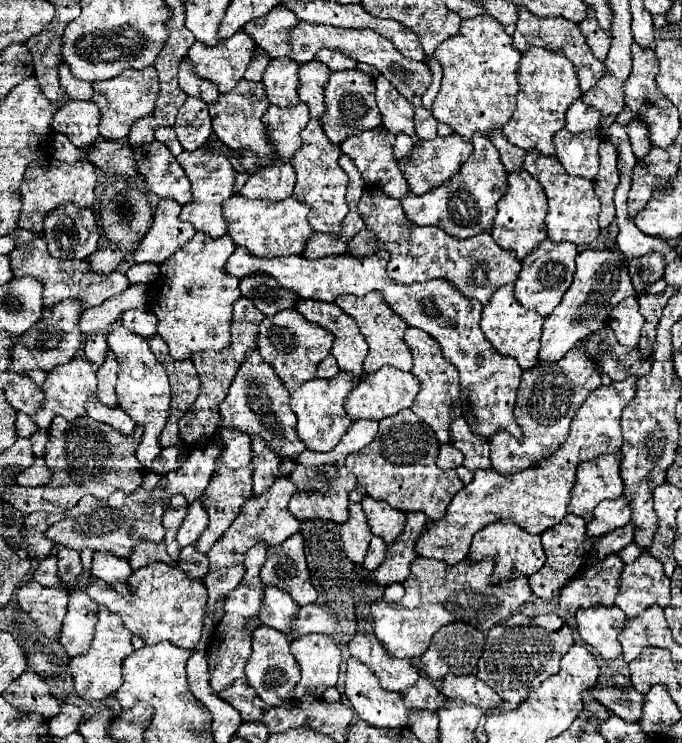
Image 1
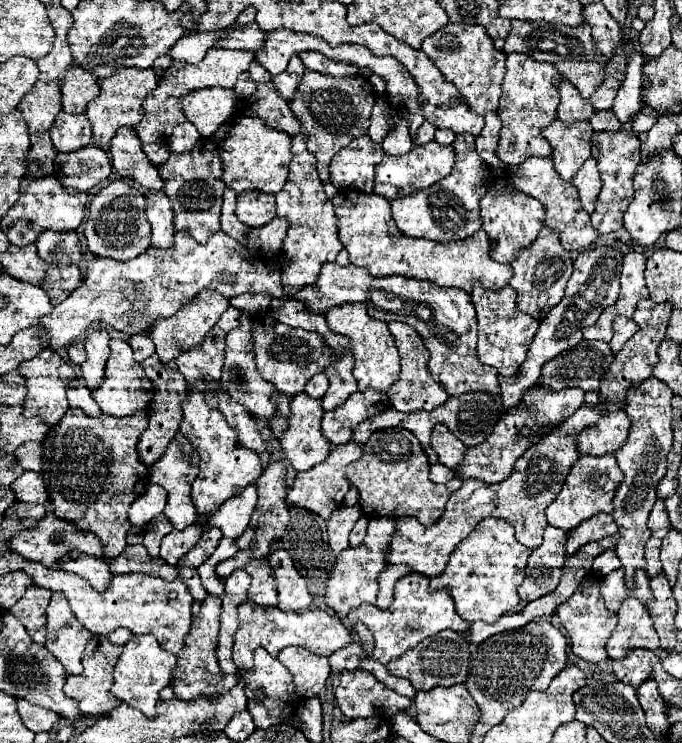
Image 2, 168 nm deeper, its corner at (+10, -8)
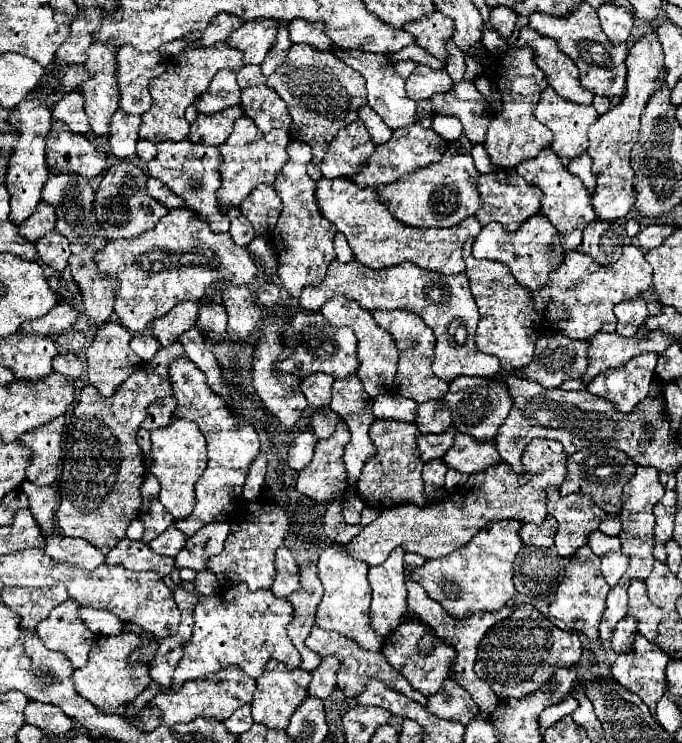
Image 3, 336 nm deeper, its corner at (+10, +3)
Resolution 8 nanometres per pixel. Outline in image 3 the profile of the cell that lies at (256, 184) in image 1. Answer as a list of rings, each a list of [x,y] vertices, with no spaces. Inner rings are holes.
[[[258,185],[240,205],[242,215],[248,217],[252,223],[256,237],[270,239],[276,227],[276,221],[280,217],[282,201],[272,185]]]

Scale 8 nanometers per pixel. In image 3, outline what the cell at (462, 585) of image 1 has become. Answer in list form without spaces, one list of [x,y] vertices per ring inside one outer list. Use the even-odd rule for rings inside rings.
[[[324,657],[318,669],[314,671],[314,679],[308,685],[308,695],[318,699],[328,699],[336,685],[336,673],[338,673],[338,661],[336,657]]]

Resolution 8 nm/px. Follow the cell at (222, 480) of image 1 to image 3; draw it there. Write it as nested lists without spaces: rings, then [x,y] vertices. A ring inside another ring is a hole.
[[[212,523],[200,529],[196,535],[188,537],[184,549],[176,557],[176,569],[188,567],[192,571],[204,571],[206,561],[212,555],[222,553],[228,533],[230,533],[228,523]]]

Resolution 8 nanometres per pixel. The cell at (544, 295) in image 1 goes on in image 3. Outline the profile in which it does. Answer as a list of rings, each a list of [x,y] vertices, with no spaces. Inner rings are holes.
[[[536,213],[528,221],[524,221],[524,225],[520,225],[520,229],[516,229],[514,233],[506,233],[502,225],[498,223],[484,225],[476,237],[472,255],[476,259],[492,259],[492,261],[500,261],[508,265],[512,275],[524,289],[536,291],[544,287],[544,283],[548,281],[548,273],[560,265],[564,257],[564,249],[562,249],[562,241],[554,225],[544,215]]]

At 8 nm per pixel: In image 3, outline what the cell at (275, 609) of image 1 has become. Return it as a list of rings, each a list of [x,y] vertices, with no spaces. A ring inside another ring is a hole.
[[[250,501],[230,523],[230,535],[226,539],[224,551],[218,557],[208,561],[208,569],[218,575],[218,581],[246,583],[248,589],[270,589],[276,569],[274,569],[274,551],[282,545],[288,533],[288,517],[280,505],[266,505],[264,501]]]

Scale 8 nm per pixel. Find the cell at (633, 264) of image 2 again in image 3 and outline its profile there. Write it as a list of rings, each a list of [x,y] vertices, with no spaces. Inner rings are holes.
[[[634,245],[624,247],[622,257],[608,267],[596,263],[588,255],[582,255],[580,251],[570,251],[564,255],[560,267],[548,275],[548,285],[544,285],[544,289],[540,289],[532,301],[546,331],[564,333],[570,339],[590,339],[598,331],[614,333],[614,305],[622,299],[640,297],[650,285],[652,267],[644,259],[644,253]]]

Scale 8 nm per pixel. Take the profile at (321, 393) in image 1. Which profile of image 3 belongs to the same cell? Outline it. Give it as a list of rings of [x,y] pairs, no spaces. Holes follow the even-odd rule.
[[[308,427],[304,431],[300,431],[288,447],[288,467],[294,471],[304,469],[308,465],[308,461],[312,461],[316,443],[318,443],[318,439],[314,437],[314,433]]]

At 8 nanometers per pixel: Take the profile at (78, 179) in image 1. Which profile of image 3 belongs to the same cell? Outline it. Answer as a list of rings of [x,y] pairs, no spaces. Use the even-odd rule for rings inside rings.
[[[38,203],[36,211],[18,227],[18,231],[26,241],[36,243],[40,237],[44,237],[48,231],[52,231],[54,225],[56,225],[56,215],[52,211],[52,205]]]

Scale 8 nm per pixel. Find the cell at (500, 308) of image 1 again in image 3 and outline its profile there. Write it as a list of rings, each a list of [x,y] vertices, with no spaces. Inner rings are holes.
[[[476,239],[466,241],[462,253],[466,261],[466,275],[470,281],[472,295],[476,299],[476,305],[480,309],[480,321],[476,329],[476,347],[484,353],[490,353],[500,359],[500,365],[506,373],[514,369],[526,367],[534,357],[534,343],[536,337],[542,335],[540,319],[534,311],[534,303],[528,291],[522,289],[522,285],[512,277],[510,269],[500,261],[488,261],[488,259],[474,259],[472,257],[472,245]]]

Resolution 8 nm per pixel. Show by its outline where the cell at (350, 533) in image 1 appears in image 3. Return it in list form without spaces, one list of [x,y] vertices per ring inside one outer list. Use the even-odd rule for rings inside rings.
[[[334,501],[324,515],[324,533],[334,543],[350,543],[362,531],[362,525],[348,525],[342,517],[342,501]]]

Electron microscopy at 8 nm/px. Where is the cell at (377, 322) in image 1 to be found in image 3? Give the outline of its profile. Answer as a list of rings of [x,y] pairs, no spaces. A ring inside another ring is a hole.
[[[342,295],[330,299],[320,311],[330,321],[330,325],[334,325],[334,327],[348,325],[348,327],[354,329],[354,333],[358,337],[358,359],[360,359],[358,379],[362,381],[364,391],[370,397],[376,397],[380,393],[388,393],[390,387],[392,387],[392,381],[396,377],[396,367],[398,367],[398,349],[396,349],[396,343],[394,343],[392,335],[386,333],[382,327],[378,327],[374,317],[366,309],[356,305],[356,301],[346,299]]]

